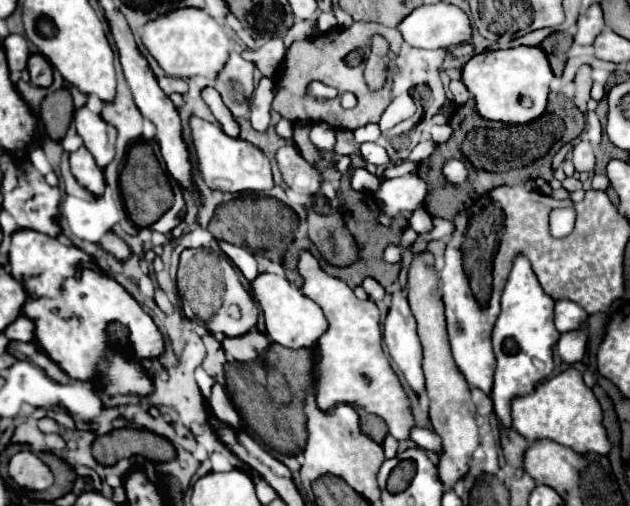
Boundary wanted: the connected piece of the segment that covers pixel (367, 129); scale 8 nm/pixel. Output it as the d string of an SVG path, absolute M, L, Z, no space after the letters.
M365 124L357 130L353 130L355 134L355 142L357 144L363 144L363 142L375 142L381 138L381 132L379 132L379 126L377 124Z

